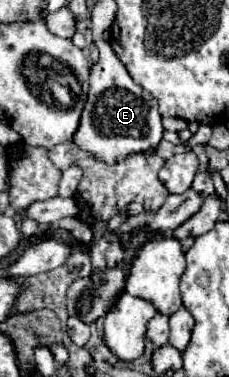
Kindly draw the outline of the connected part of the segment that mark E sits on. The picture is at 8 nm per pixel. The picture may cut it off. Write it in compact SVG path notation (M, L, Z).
M103 35L95 37L95 45L99 47L99 61L93 63L89 73L89 95L73 143L95 159L113 165L129 155L155 149L161 143L165 129L161 125L157 99L131 79Z

